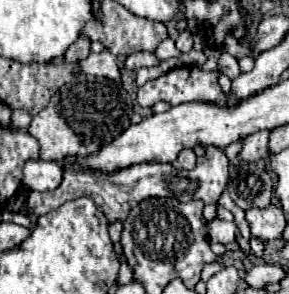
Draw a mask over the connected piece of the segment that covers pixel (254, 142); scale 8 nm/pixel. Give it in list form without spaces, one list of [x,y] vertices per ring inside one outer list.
[[[258,131],[246,137],[242,143],[242,151],[240,151],[242,161],[252,163],[252,161],[260,161],[262,157],[266,157],[268,155],[268,135],[270,131]]]

